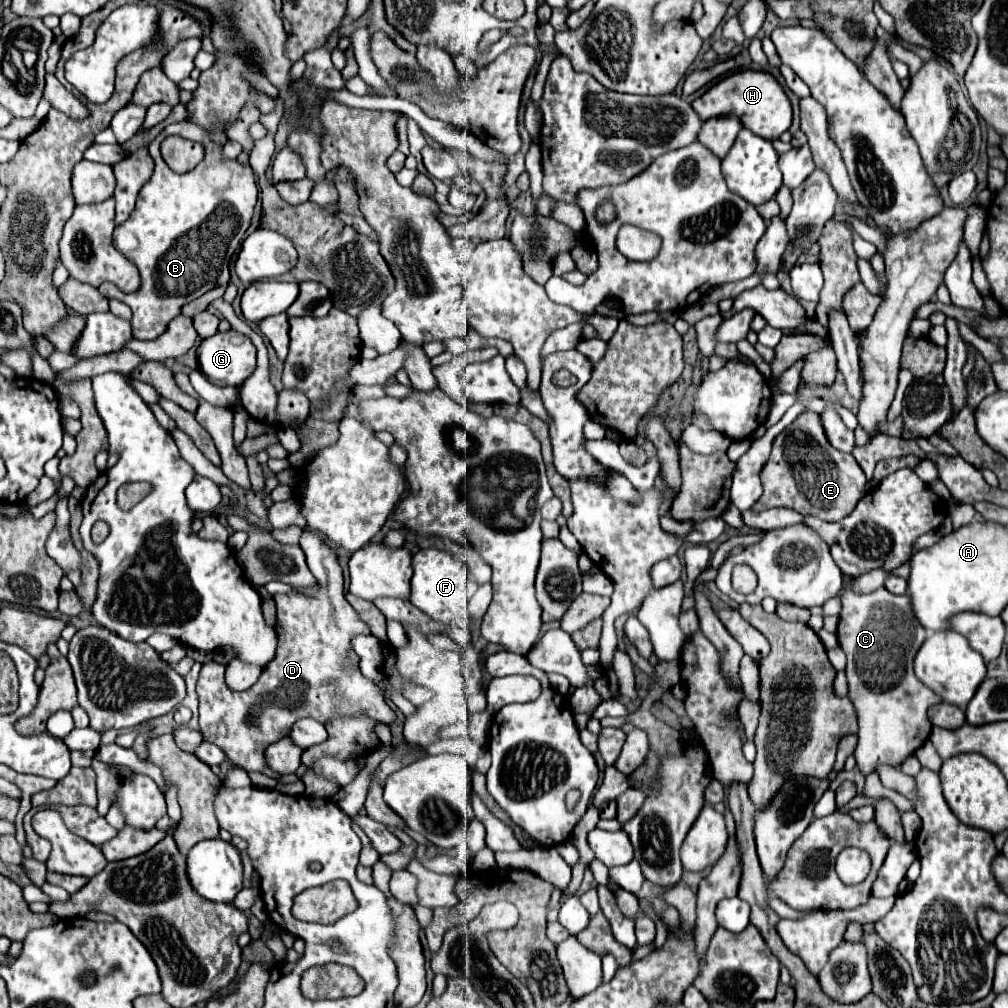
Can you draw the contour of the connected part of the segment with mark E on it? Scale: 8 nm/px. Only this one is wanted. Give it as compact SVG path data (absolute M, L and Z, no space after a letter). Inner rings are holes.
M803 412L797 420L781 432L775 442L769 460L761 470L763 496L753 510L765 508L791 508L799 514L811 514L825 522L837 522L845 518L867 492L867 478L857 460L847 452L837 452L825 436L821 418L815 412ZM785 438L785 460L783 460Z

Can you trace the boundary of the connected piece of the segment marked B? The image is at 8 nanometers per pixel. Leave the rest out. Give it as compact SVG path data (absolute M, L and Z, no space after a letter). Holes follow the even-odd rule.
M189 122L167 126L149 146L155 160L151 180L141 188L137 206L127 222L115 228L115 248L131 260L139 274L141 286L137 292L121 292L115 284L101 284L99 292L107 298L117 298L133 310L133 338L155 340L169 322L181 314L181 306L199 298L217 286L217 278L229 282L229 260L241 246L247 228L251 226L259 188L253 170L237 160L225 160L221 146L213 144L207 132ZM169 134L181 134L205 146L205 158L195 170L187 174L173 172L163 160L161 140Z

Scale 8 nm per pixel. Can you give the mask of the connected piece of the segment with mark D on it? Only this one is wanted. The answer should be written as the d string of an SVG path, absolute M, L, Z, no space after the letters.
M311 530L303 532L299 546L307 556L319 588L315 592L297 590L293 594L273 596L277 604L277 654L265 666L257 684L243 692L231 690L225 684L225 666L217 662L203 664L197 680L199 730L203 740L217 744L235 766L273 778L277 774L267 768L263 752L269 744L287 736L301 718L313 718L321 724L337 716L369 716L387 724L395 720L379 688L363 676L359 666L349 662L353 636L371 632L343 596L343 572L337 556Z

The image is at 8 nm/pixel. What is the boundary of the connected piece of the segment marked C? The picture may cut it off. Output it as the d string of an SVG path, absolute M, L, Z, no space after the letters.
M883 586L871 594L843 594L843 610L839 616L837 638L847 654L849 698L859 716L859 744L855 750L857 766L863 776L877 772L879 764L899 768L899 764L915 754L931 734L927 710L943 702L939 694L921 684L913 672L913 658L925 642L927 634L917 622L909 596L895 596Z

